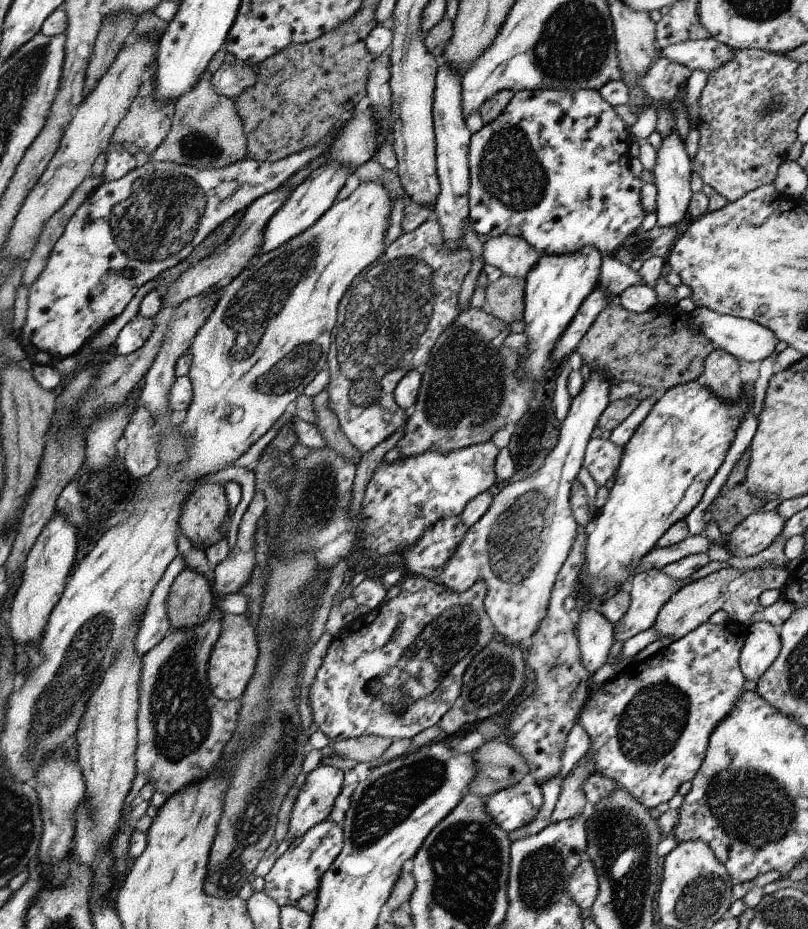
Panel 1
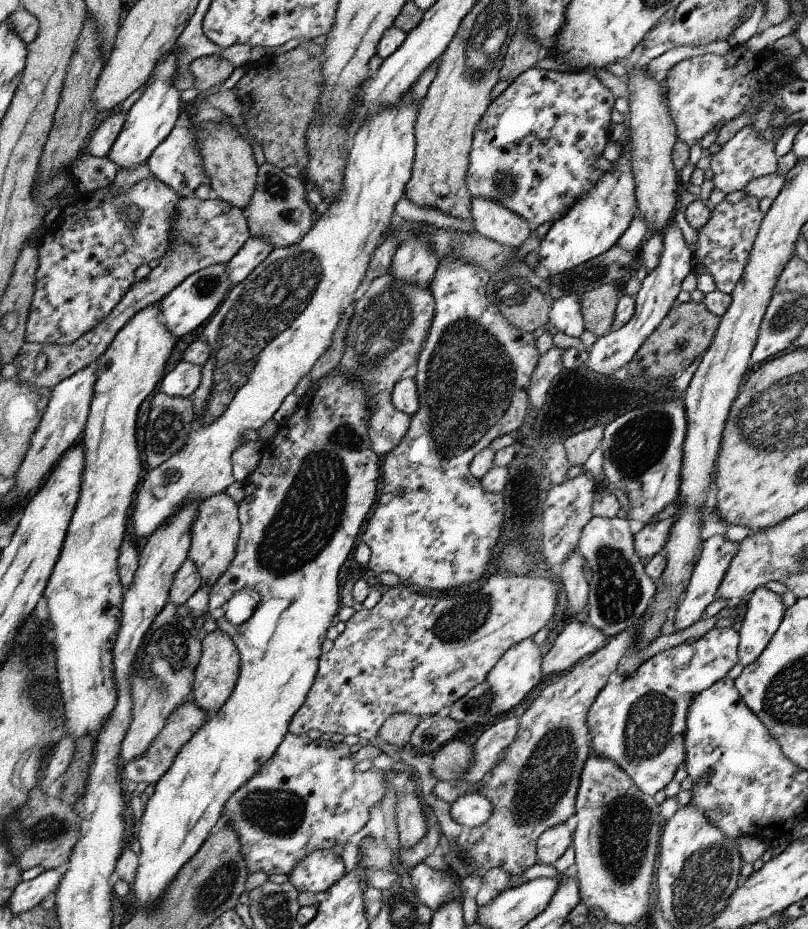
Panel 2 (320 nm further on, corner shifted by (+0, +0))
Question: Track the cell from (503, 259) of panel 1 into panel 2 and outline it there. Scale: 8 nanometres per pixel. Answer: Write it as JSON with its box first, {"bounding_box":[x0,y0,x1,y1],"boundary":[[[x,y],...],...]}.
{"bounding_box":[470,197,533,250],"boundary":[[[471,197],[470,222],[486,238],[517,250],[533,230],[522,215],[491,198]]]}

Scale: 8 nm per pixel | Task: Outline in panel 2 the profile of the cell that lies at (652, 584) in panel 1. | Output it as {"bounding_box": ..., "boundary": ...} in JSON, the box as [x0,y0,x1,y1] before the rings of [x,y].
{"bounding_box":[541,621,605,674],"boundary":[[[572,621],[554,640],[553,647],[544,656],[541,674],[560,674],[602,648],[605,633],[590,623]]]}

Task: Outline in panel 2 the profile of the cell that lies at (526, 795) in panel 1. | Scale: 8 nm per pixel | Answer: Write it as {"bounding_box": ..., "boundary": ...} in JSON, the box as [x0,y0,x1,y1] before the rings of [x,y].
{"bounding_box":[451,792,493,828],"boundary":[[[478,792],[466,793],[451,803],[451,817],[460,825],[474,828],[485,823],[493,811],[493,804]]]}

